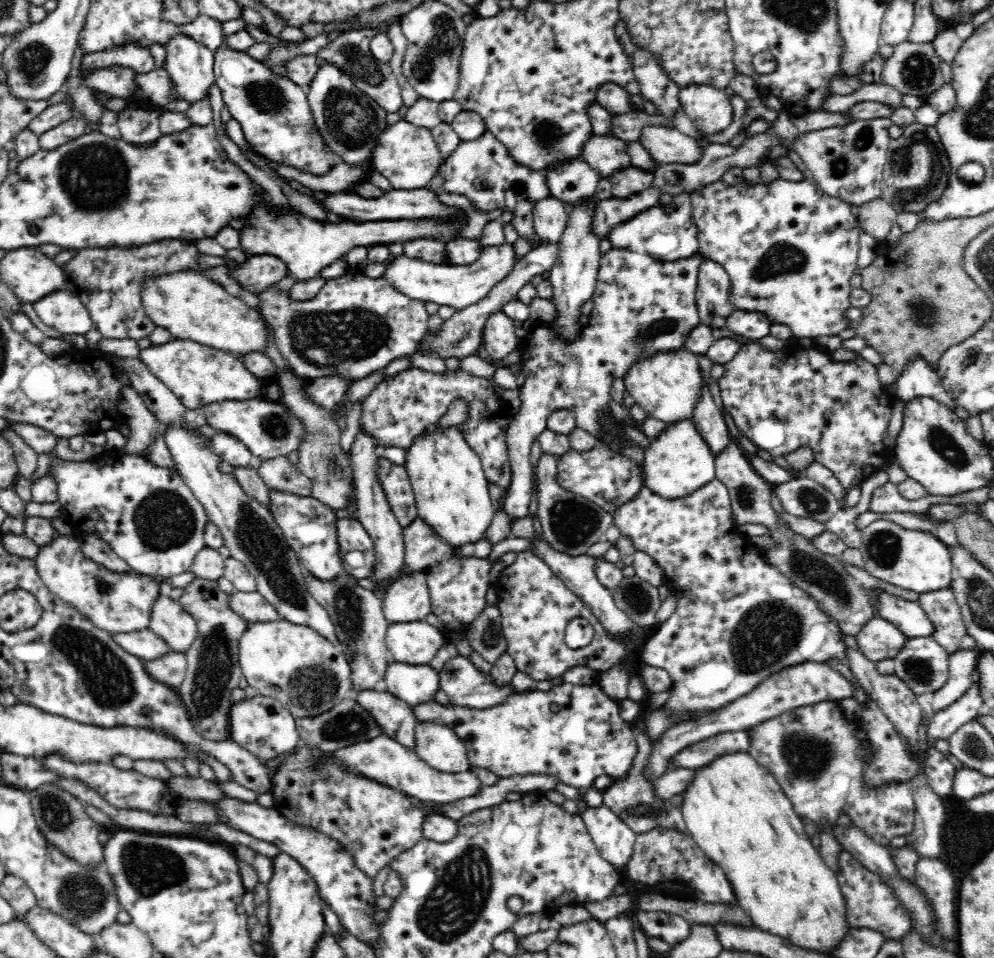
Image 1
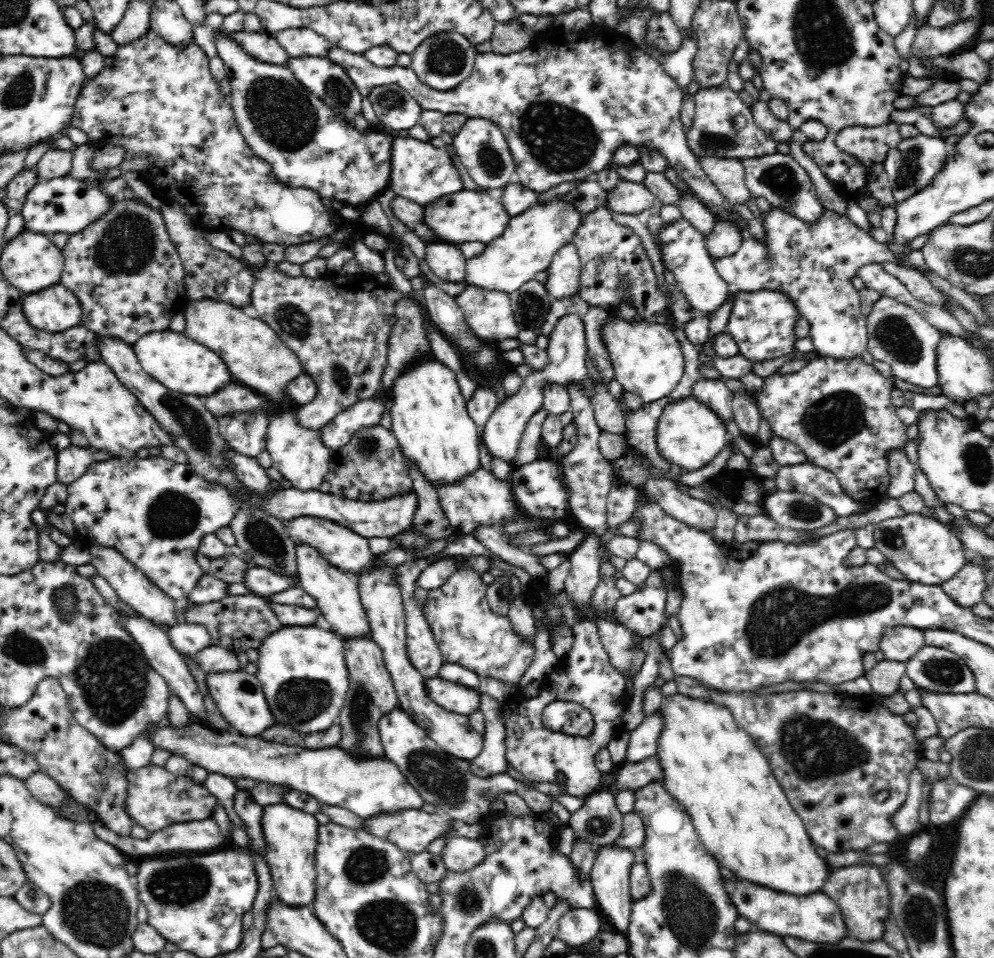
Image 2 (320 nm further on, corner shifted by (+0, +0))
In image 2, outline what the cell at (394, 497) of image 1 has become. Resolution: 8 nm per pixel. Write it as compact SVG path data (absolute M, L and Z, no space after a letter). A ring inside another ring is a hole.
M380 424L356 430L348 444L331 451L325 481L330 482L330 493L335 496L364 502L380 501L413 490L413 480L400 451L400 443L391 429Z

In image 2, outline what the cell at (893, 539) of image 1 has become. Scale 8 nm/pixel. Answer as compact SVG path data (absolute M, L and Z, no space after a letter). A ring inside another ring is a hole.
M922 513L890 518L875 525L874 539L879 550L910 582L941 585L966 564L965 547L960 538L934 516Z

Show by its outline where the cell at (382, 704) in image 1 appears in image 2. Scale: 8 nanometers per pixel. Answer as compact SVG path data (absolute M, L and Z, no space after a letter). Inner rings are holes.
M399 706L383 716L377 727L386 758L397 765L408 783L420 793L422 801L432 804L440 816L456 819L460 824L480 824L482 818L491 812L492 802L504 793L518 793L526 802L530 800L528 805L538 814L550 811L553 799L549 795L526 789L507 772L488 777L472 773L470 760L444 752Z

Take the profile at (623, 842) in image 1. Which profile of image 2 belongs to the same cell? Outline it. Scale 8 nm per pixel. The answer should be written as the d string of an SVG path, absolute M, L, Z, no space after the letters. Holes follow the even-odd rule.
M601 845L599 855L596 855L596 860L589 874L597 909L600 914L608 917L609 922L614 926L614 932L622 933L624 936L629 931L633 903L629 883L630 868L637 861L636 851L620 849L620 847L612 847L612 845Z

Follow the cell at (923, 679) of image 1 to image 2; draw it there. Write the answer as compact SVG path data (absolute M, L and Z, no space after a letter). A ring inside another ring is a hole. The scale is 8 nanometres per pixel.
M925 644L905 662L905 669L916 689L962 694L976 691L971 668L959 654L946 648Z

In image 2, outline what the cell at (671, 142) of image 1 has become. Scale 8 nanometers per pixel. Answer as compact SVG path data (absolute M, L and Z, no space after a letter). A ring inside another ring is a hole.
M708 157L702 158L700 164L702 170L732 206L747 205L752 198L755 200L758 197L751 193L746 184L745 168L741 160Z

